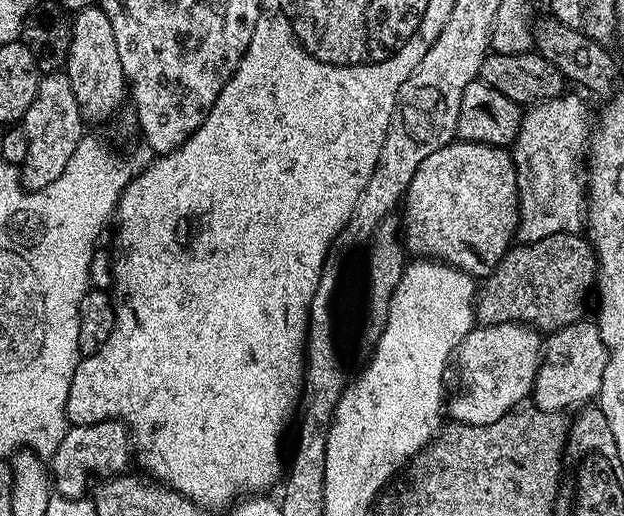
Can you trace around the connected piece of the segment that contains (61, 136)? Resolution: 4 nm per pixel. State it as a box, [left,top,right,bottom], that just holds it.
[20,72,84,191]

